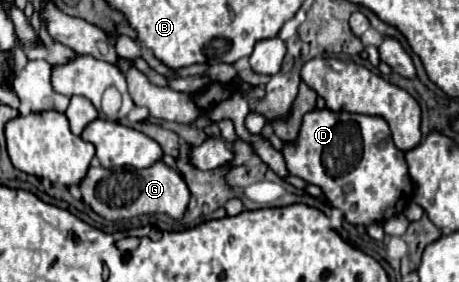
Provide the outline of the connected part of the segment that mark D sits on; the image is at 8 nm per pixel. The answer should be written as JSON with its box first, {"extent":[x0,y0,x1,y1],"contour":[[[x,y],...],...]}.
{"extent":[282,107,414,225],"contour":[[[328,107],[312,109],[302,117],[296,141],[284,143],[282,155],[290,175],[318,185],[326,199],[354,225],[384,223],[402,213],[414,195],[404,151],[396,149],[388,123],[382,117],[336,113]]]}

